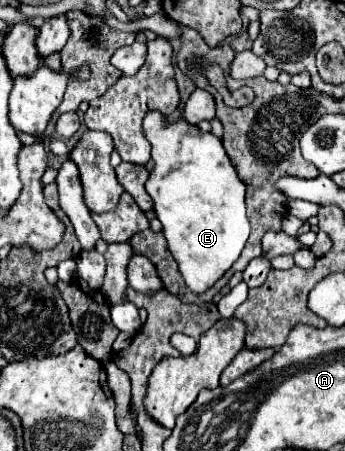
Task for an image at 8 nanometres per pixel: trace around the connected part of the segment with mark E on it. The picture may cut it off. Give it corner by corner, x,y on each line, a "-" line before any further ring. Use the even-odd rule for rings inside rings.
158,111
146,115
144,131
146,139
152,143
154,167
146,181
146,191
154,201
152,209
162,223
168,251
176,259
186,285
194,293
204,293
234,265
250,235
250,223
244,207
246,185
238,179
236,169
230,165
222,141
212,133
200,133
198,127
186,121
176,121
174,125
166,125
164,115
158,115

